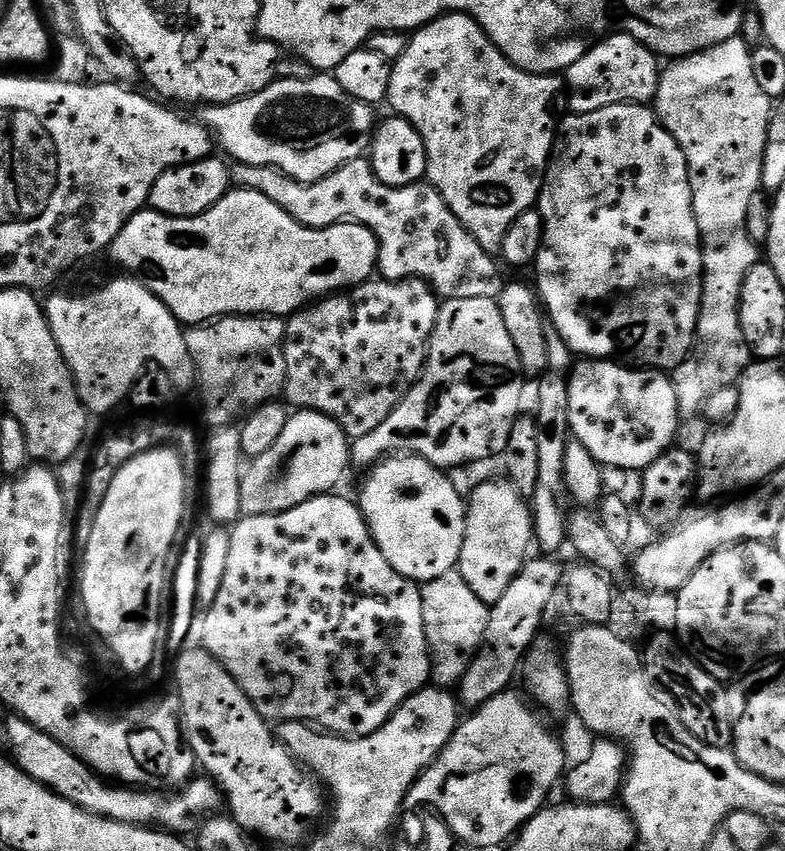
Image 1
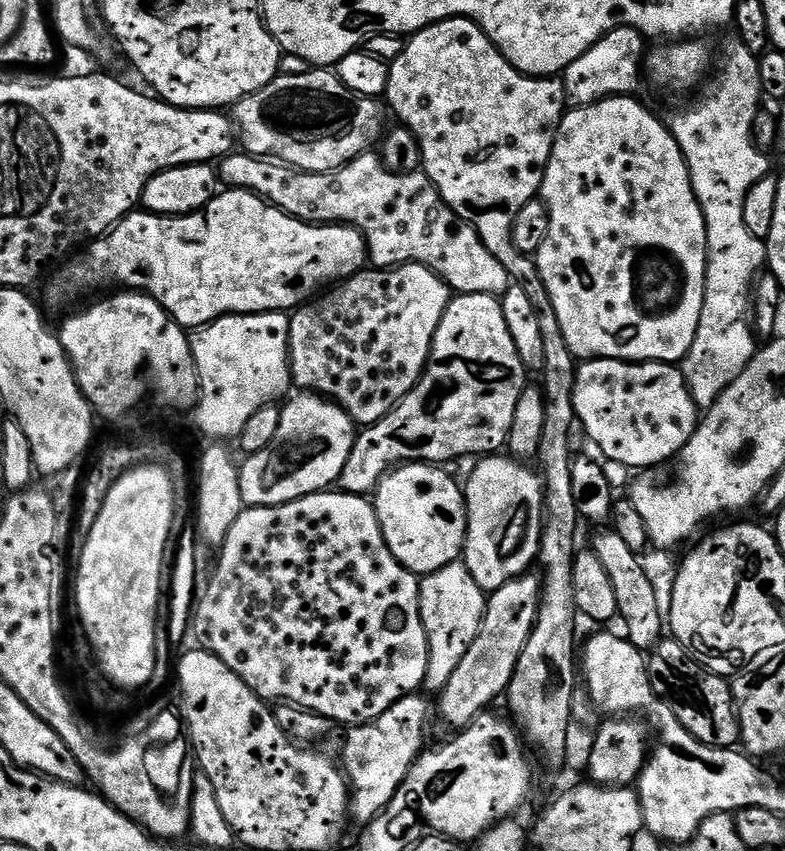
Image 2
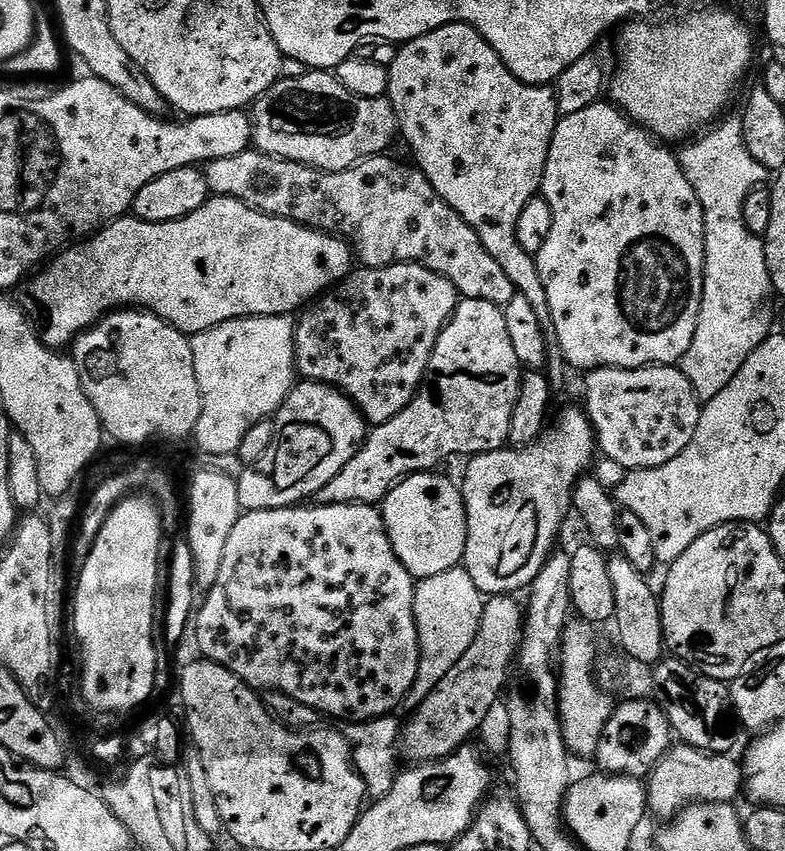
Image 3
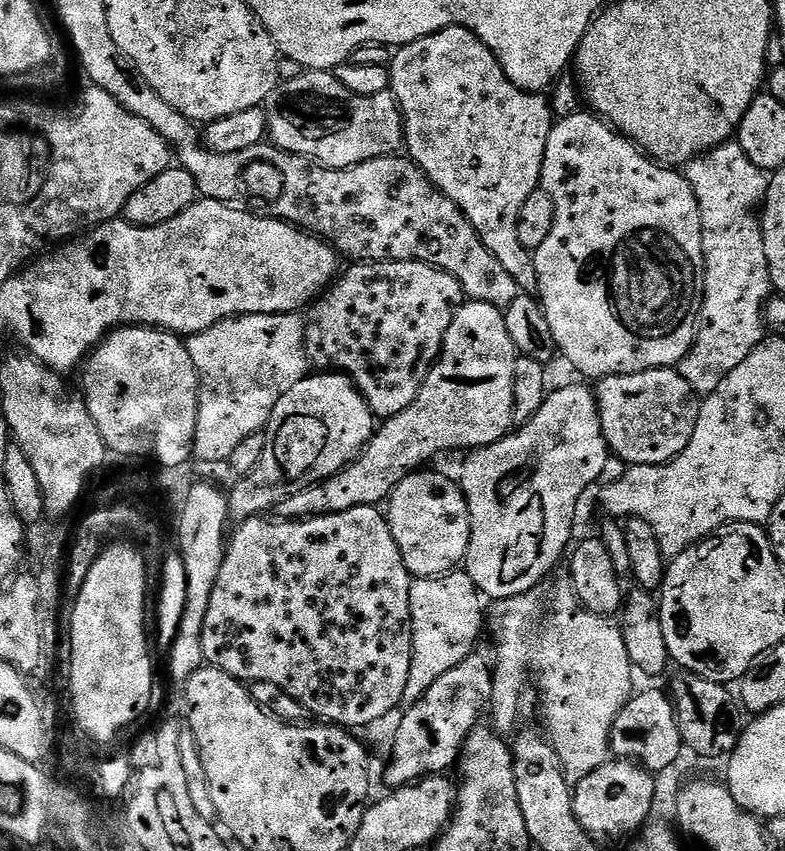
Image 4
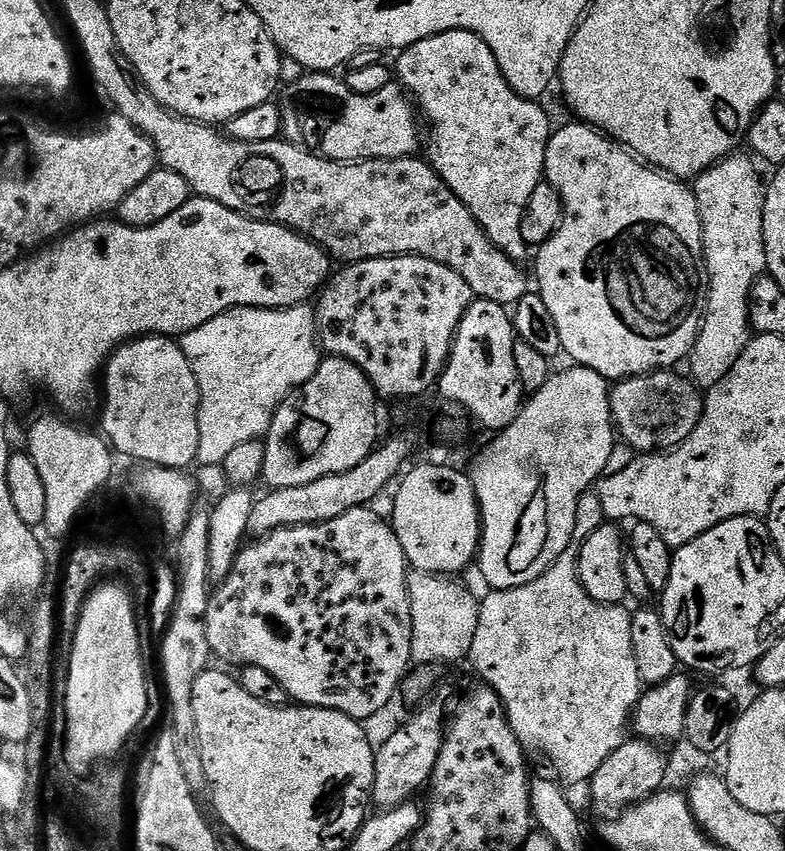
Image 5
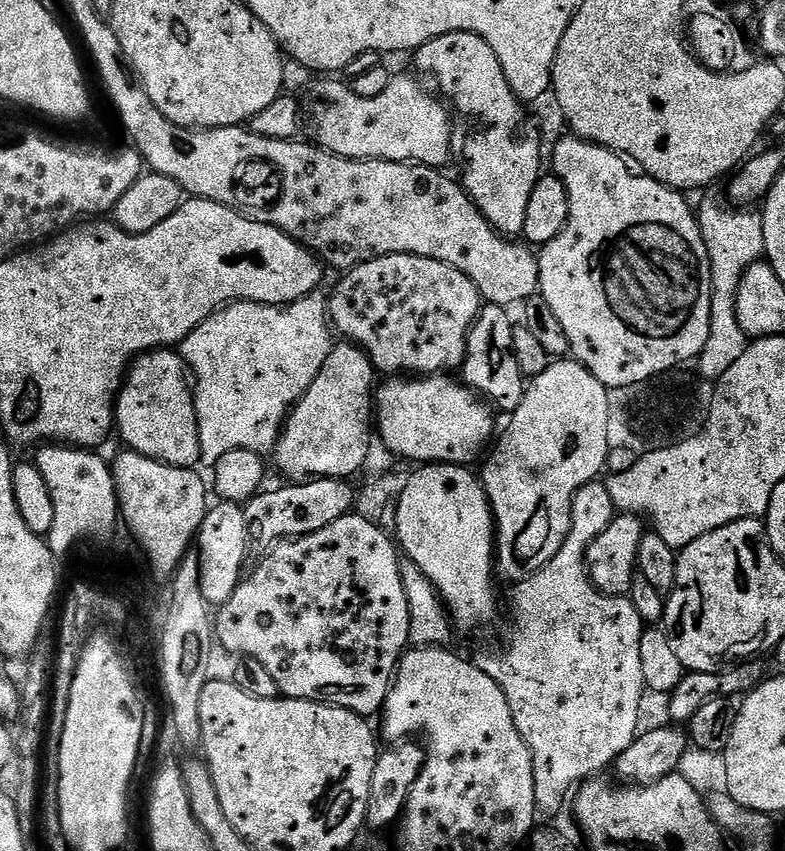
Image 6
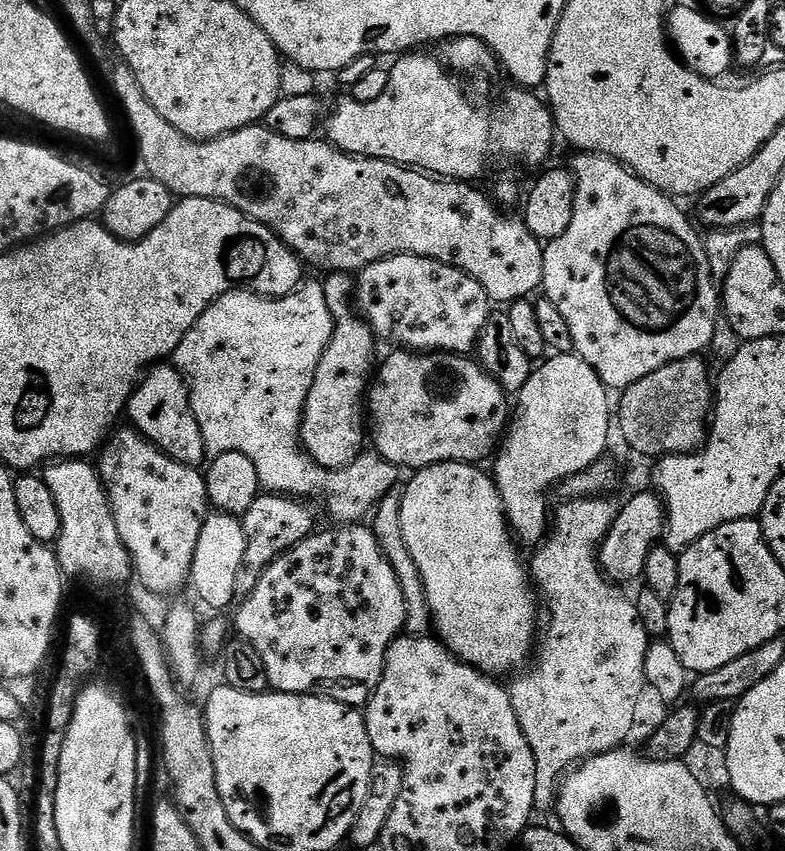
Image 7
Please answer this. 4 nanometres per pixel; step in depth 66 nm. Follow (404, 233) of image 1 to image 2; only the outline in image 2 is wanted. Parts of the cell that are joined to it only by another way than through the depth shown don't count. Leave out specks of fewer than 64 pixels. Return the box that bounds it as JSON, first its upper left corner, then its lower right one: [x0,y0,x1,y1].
[218,150,510,297]

